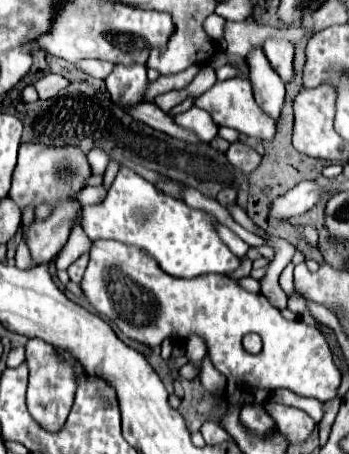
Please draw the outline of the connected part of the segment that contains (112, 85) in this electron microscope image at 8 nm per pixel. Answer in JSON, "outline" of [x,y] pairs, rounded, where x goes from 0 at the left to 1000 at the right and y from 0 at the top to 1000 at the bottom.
{"outline":[[[335,141],[301,181],[307,181],[312,211],[335,233],[364,238],[364,233],[393,233],[415,225],[410,216],[427,185],[415,145],[398,145],[398,141],[341,145]]]}

